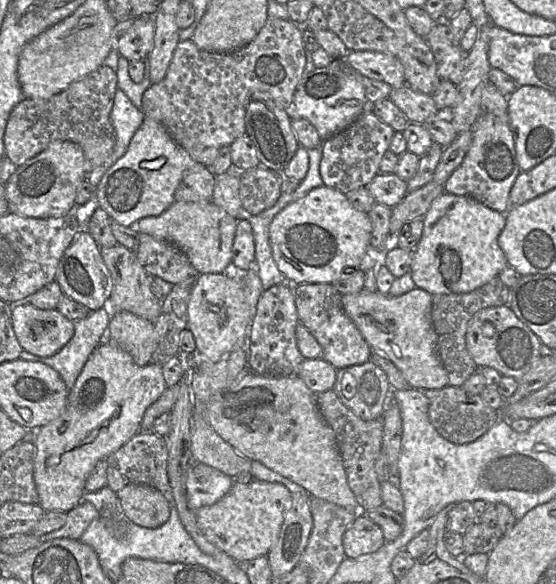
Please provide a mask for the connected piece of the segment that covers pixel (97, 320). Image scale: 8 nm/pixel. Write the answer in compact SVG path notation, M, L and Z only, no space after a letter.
M106 304L98 310L90 311L86 318L75 321L74 336L55 355L40 357L23 350L20 358L53 368L70 391L92 352L106 339L110 320L111 313Z

